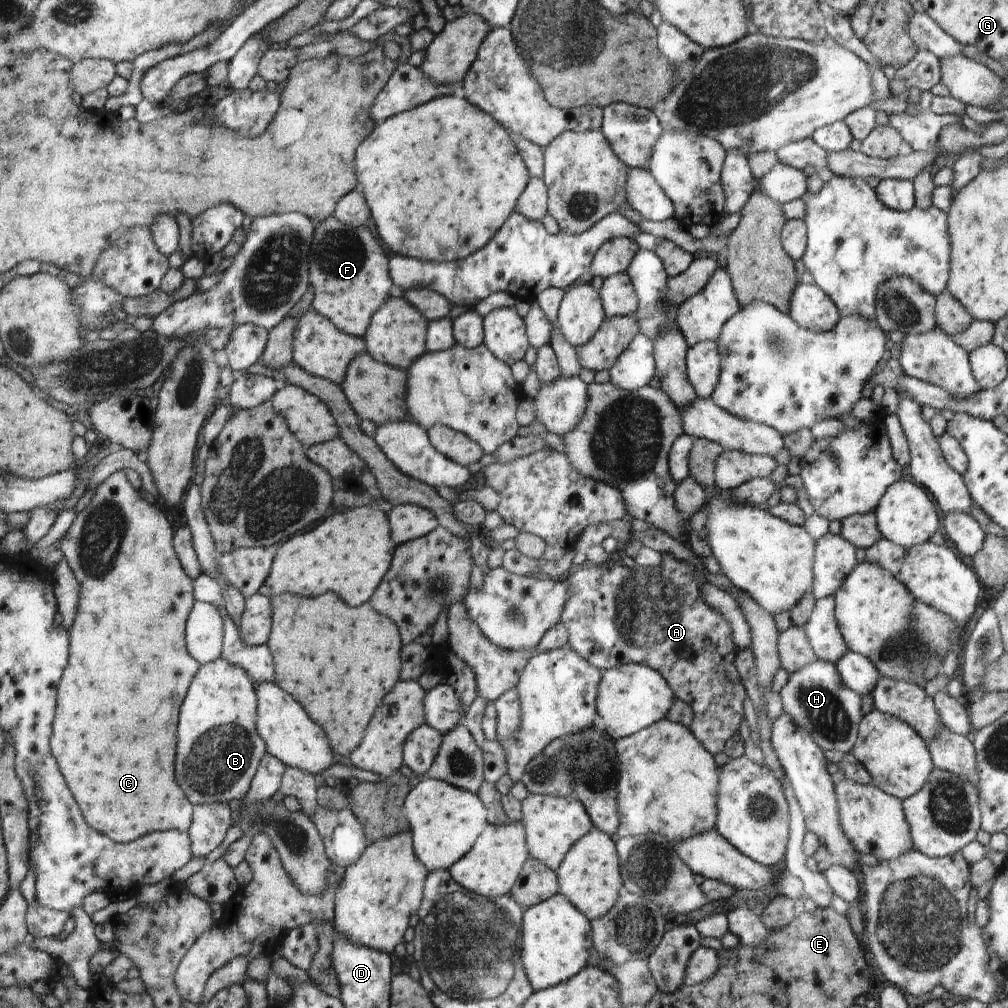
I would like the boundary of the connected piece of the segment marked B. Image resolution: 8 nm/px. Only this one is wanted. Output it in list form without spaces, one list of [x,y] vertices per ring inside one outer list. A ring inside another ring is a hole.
[[[219,658],[203,665],[192,683],[188,700],[184,702],[180,722],[180,784],[195,805],[231,803],[244,799],[254,782],[262,758],[267,754],[266,741],[258,731],[258,696],[247,670],[234,665],[227,658]]]

